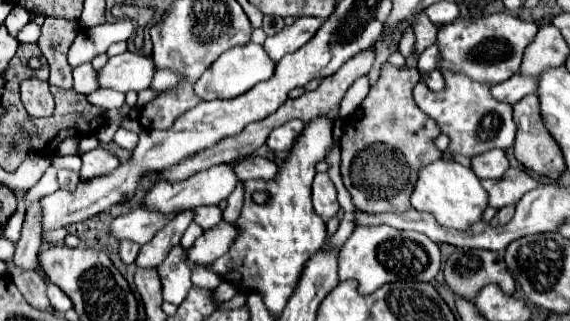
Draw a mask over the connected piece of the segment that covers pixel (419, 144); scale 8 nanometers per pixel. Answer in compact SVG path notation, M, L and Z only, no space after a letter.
M383 63L377 83L359 109L343 119L341 177L353 205L363 213L405 213L411 209L409 197L415 189L415 179L419 179L419 167L441 159L441 151L431 143L431 139L439 135L439 127L431 117L419 111L413 99L415 83L419 83L415 67Z

